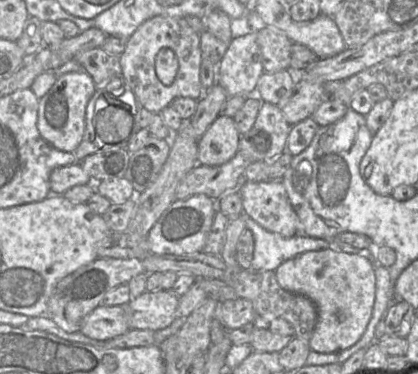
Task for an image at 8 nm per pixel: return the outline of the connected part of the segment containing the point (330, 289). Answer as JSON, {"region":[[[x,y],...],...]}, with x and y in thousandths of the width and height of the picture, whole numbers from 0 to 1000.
{"region":[[[785,663],[727,674],[677,701],[656,727],[679,775],[727,789],[756,816],[761,856],[739,909],[746,939],[809,941],[861,909],[888,853],[897,807],[900,741],[885,695]]]}

